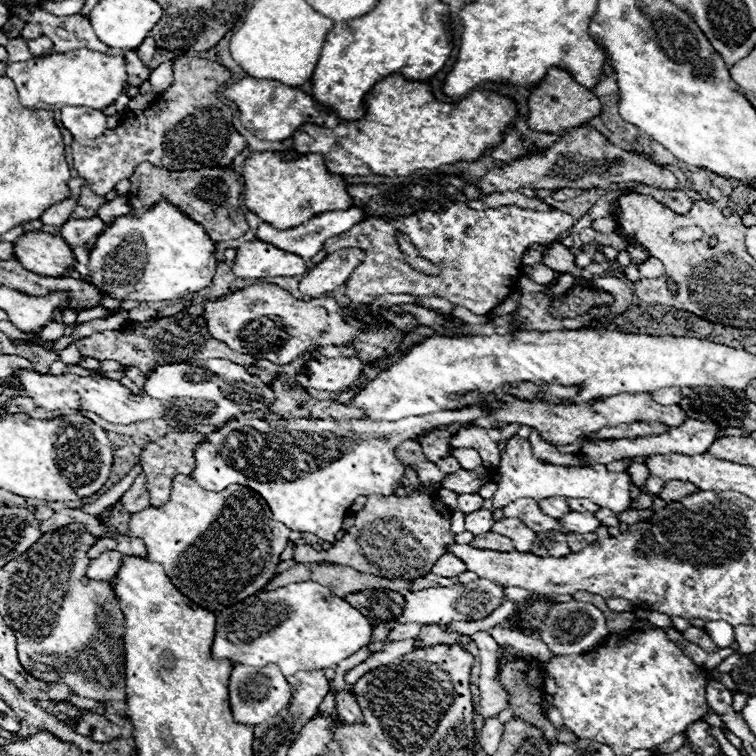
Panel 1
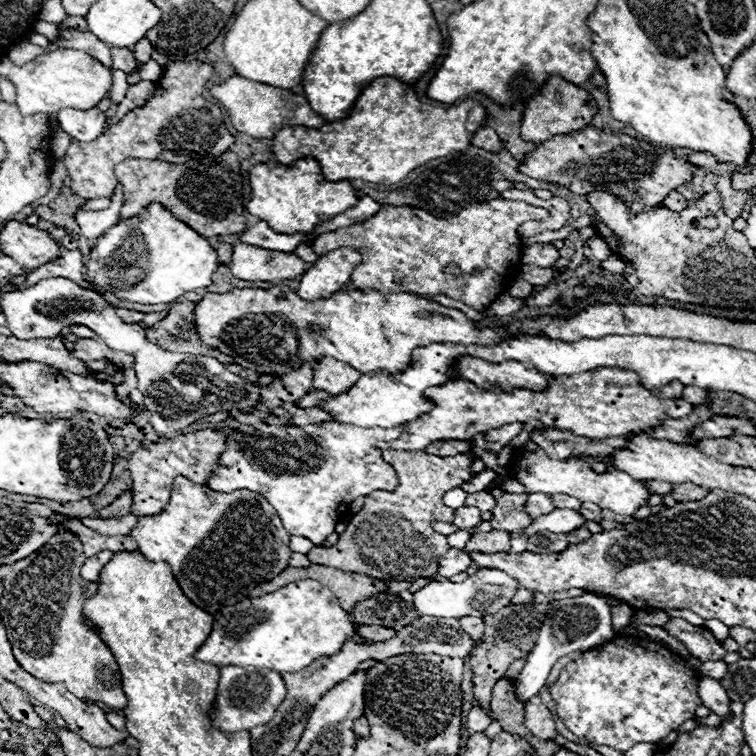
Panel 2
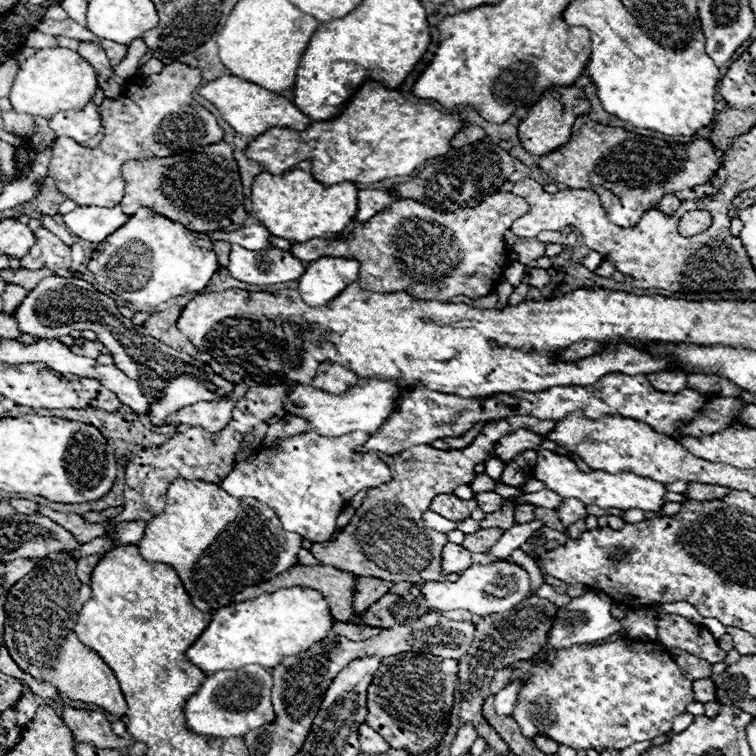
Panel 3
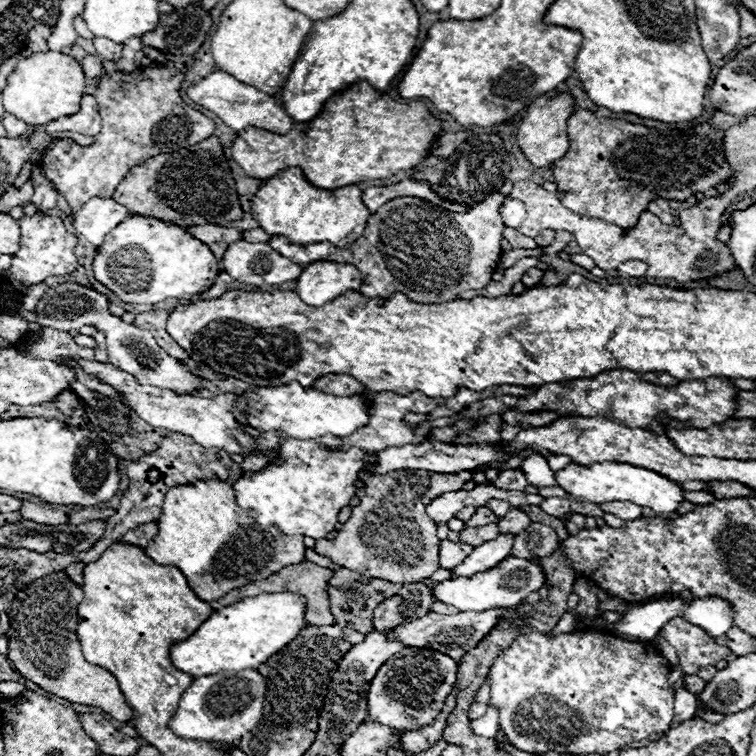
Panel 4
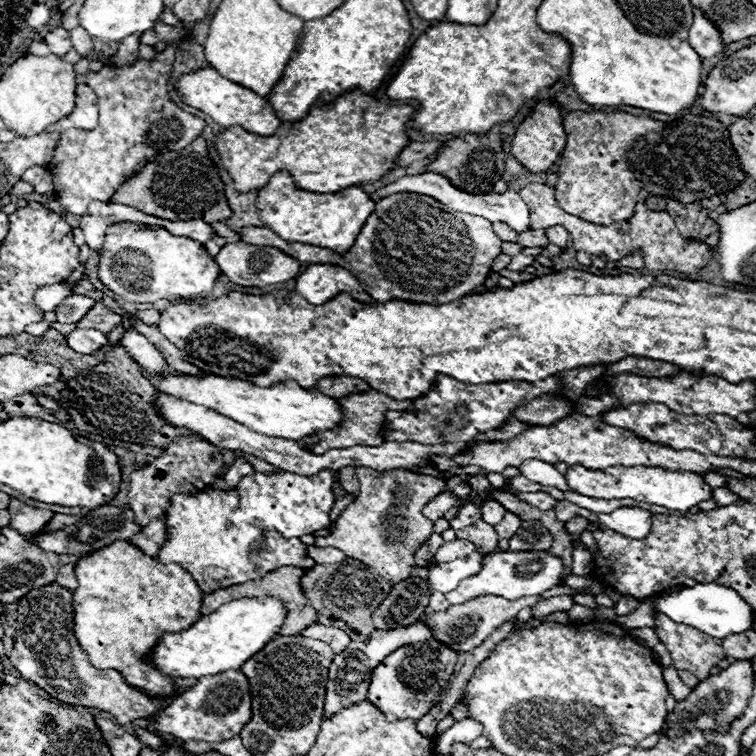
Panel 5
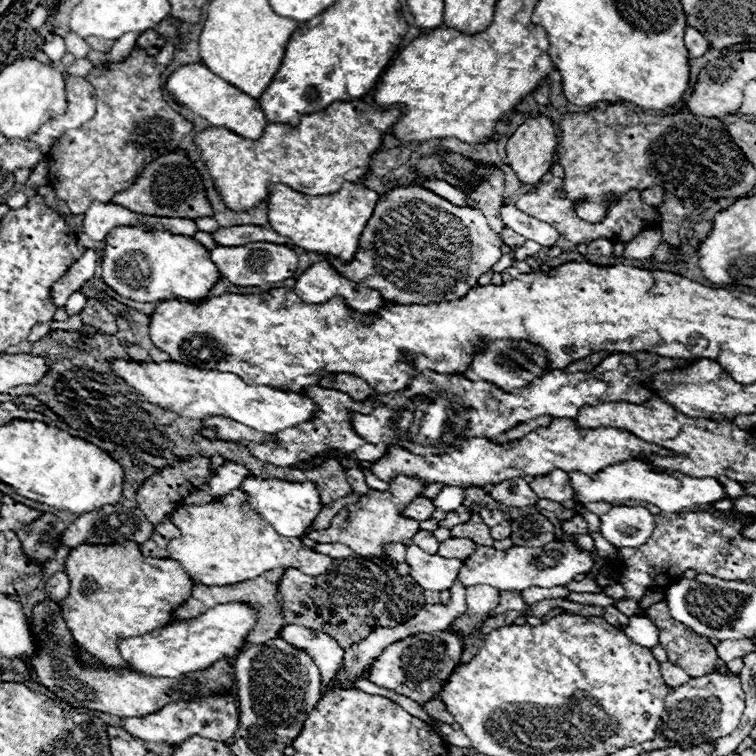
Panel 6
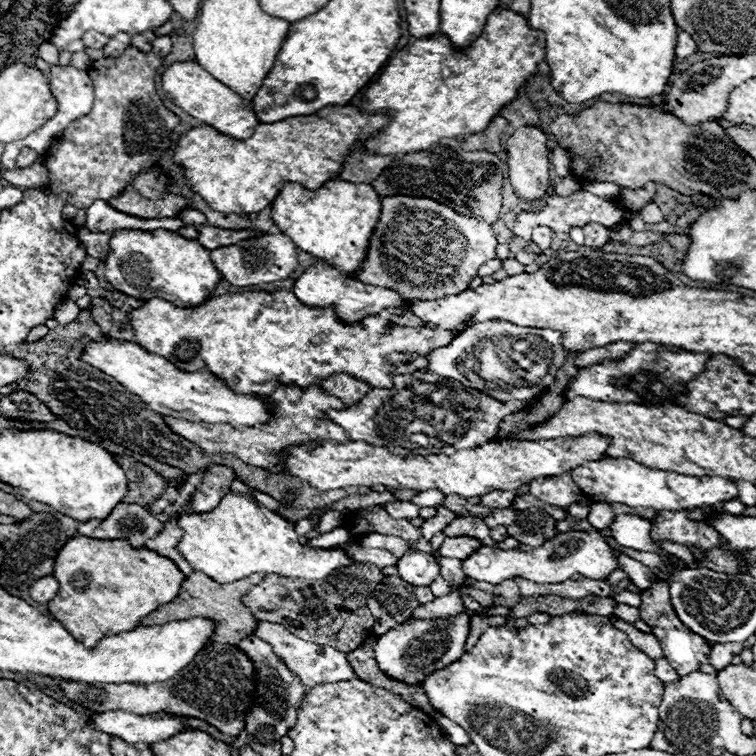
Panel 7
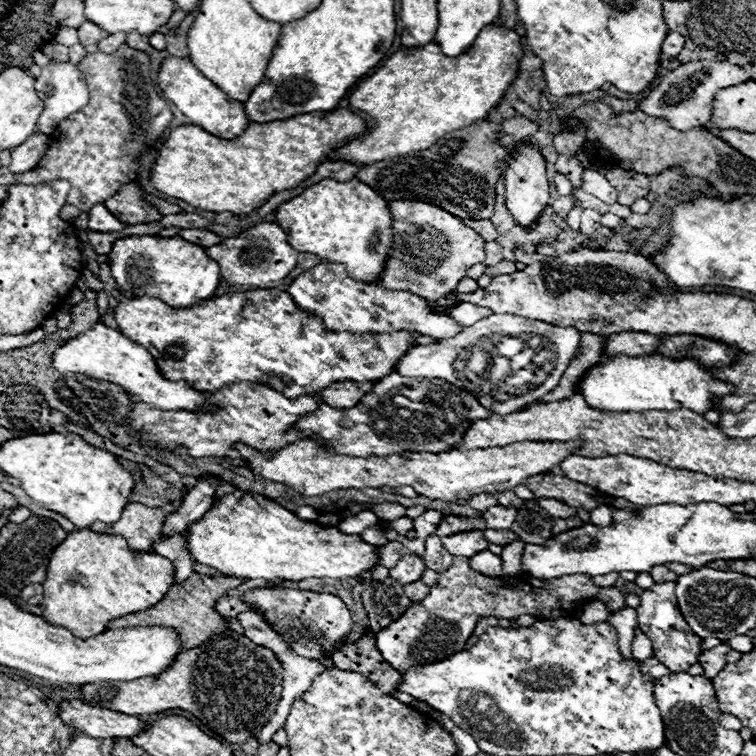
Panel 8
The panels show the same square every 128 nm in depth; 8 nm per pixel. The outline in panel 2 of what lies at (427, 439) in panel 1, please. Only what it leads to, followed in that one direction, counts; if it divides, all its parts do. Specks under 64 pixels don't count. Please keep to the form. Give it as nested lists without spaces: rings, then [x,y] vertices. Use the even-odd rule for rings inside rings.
[[[466,440],[432,442],[432,446],[428,446],[428,452],[436,454],[436,456],[452,456],[456,452],[468,452],[468,450],[470,450],[470,442],[466,442]]]

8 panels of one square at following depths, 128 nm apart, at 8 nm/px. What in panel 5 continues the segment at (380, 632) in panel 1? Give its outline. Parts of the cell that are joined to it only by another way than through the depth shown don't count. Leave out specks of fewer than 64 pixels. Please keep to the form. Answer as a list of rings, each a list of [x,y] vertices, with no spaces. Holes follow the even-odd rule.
[[[490,552],[486,554],[486,560],[482,562],[480,574],[470,576],[460,582],[460,586],[452,592],[446,594],[446,600],[450,604],[460,604],[466,602],[474,596],[480,594],[496,594],[504,596],[508,600],[516,600],[520,596],[530,596],[530,594],[542,594],[564,580],[564,564],[558,556],[550,552]]]

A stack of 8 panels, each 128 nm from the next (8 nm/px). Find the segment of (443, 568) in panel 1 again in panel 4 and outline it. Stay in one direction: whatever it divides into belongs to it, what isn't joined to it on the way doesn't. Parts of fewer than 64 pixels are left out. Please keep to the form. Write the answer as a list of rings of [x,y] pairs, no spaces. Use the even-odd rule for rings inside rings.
[[[442,540],[440,542],[440,552],[438,552],[438,558],[440,558],[440,568],[454,568],[458,566],[468,554],[472,552],[472,546],[464,544],[464,542],[450,542],[450,540]]]

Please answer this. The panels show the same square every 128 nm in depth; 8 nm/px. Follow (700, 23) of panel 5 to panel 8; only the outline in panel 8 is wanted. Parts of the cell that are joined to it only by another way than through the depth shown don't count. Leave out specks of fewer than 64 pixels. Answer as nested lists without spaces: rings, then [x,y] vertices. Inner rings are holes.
[[[668,32],[662,42],[662,54],[666,58],[676,58],[676,54],[680,54],[682,46],[684,46],[684,38],[678,32]]]

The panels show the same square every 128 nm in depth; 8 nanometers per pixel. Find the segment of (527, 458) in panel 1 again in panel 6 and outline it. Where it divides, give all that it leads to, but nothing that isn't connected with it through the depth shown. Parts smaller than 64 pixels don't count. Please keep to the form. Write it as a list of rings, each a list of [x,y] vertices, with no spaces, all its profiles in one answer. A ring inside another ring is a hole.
[[[628,460],[628,462],[612,464],[600,470],[596,474],[596,480],[590,478],[588,474],[576,472],[576,474],[570,474],[570,482],[576,492],[576,500],[582,504],[642,500],[642,502],[658,506],[664,512],[678,512],[690,506],[704,506],[704,504],[712,504],[726,498],[726,490],[716,478],[694,478],[680,472],[672,472],[672,470],[660,470],[660,468],[648,466],[642,460]]]

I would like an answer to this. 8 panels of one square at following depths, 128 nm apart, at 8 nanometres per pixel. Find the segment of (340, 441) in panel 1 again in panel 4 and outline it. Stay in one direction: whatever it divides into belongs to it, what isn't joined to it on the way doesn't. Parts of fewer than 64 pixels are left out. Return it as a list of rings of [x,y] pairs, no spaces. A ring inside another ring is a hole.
[[[286,440],[280,458],[286,464],[268,464],[256,474],[242,474],[236,484],[236,502],[242,510],[266,516],[274,526],[290,536],[310,536],[314,540],[326,538],[336,526],[336,516],[354,496],[354,482],[364,462],[356,460],[356,450],[324,448],[320,440]]]

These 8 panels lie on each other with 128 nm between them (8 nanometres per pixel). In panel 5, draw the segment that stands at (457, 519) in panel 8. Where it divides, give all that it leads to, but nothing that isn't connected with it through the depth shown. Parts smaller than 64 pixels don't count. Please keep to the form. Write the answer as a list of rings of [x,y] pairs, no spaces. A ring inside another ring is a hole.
[[[484,520],[466,526],[462,530],[456,530],[456,538],[464,538],[470,540],[474,546],[482,548],[484,552],[492,552],[498,546],[498,538],[496,538],[496,530],[494,526],[488,526]]]

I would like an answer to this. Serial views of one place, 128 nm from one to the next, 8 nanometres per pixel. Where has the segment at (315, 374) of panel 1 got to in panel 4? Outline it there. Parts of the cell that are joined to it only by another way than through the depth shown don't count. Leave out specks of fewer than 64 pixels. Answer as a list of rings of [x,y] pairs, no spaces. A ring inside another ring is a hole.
[[[326,374],[314,382],[316,390],[332,396],[354,396],[354,394],[364,394],[364,386],[346,374]]]

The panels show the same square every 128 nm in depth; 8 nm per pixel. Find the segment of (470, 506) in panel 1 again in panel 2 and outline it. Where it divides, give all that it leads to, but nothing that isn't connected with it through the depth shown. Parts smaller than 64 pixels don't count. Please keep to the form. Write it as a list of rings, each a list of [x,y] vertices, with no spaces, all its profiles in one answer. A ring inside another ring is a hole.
[[[484,490],[482,492],[474,492],[474,494],[468,494],[466,506],[476,506],[478,510],[492,512],[492,508],[496,506],[496,498],[490,492],[484,492]]]

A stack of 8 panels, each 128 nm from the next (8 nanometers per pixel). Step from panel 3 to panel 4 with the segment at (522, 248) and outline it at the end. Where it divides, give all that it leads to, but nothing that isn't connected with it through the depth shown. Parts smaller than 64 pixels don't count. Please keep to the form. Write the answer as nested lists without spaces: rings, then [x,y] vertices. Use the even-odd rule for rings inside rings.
[[[504,228],[504,230],[502,230],[502,236],[512,244],[512,248],[524,248],[524,250],[536,248],[536,242],[534,242],[532,238],[524,238],[524,234],[520,234],[518,230]]]

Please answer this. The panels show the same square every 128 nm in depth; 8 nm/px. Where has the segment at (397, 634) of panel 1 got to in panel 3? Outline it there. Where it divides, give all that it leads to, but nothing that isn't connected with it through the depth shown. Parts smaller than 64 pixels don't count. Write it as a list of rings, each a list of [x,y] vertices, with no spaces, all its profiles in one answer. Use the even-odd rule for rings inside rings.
[[[334,624],[332,632],[338,636],[346,636],[348,640],[368,640],[372,636],[378,636],[380,630],[372,628],[372,626],[356,626],[356,624]]]

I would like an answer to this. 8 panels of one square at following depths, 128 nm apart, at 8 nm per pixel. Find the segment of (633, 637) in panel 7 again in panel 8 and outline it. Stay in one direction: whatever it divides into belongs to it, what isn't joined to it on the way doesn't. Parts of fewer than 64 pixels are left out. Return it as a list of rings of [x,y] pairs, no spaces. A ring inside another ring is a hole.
[[[638,634],[634,640],[632,640],[632,656],[636,660],[646,660],[650,658],[654,652],[652,652],[652,642],[646,634]]]

